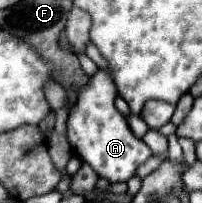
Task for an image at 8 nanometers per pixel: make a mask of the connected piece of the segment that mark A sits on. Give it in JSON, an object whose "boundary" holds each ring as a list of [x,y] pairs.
{"boundary":[[[98,71],[90,79],[90,83],[86,83],[78,91],[78,101],[70,109],[66,121],[66,139],[72,147],[72,153],[84,163],[88,163],[98,177],[104,177],[110,183],[130,179],[136,173],[136,169],[152,155],[150,147],[146,147],[144,141],[130,131],[126,119],[116,109],[116,95],[118,93],[114,81],[104,71]]]}

